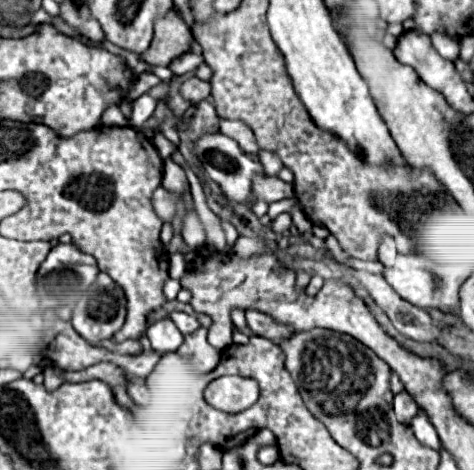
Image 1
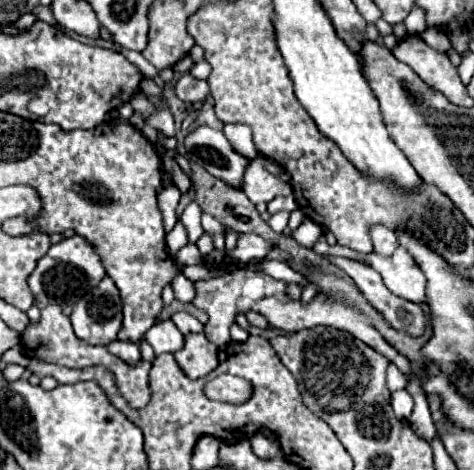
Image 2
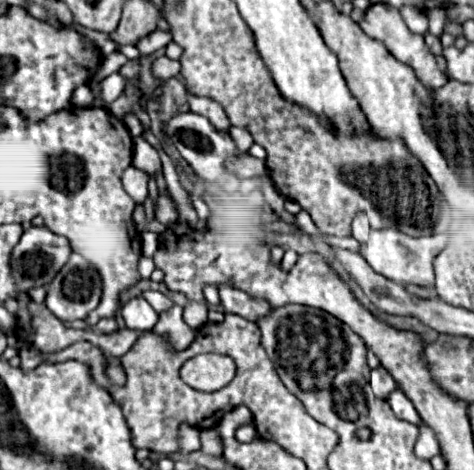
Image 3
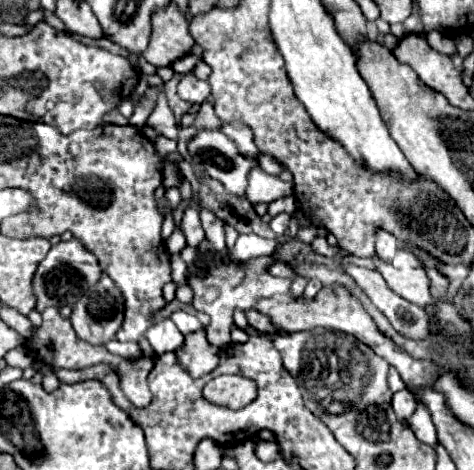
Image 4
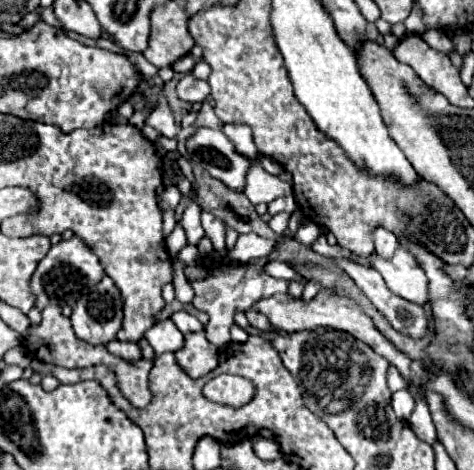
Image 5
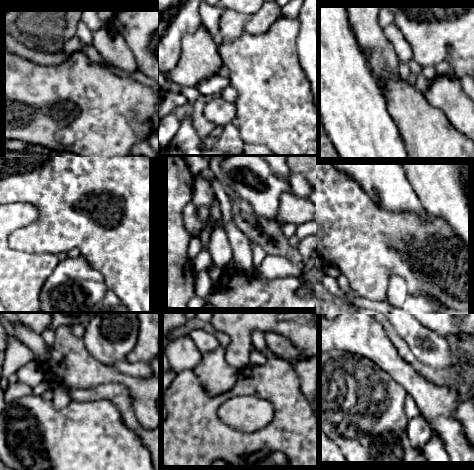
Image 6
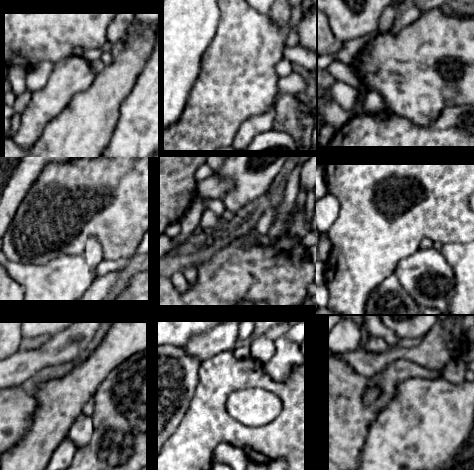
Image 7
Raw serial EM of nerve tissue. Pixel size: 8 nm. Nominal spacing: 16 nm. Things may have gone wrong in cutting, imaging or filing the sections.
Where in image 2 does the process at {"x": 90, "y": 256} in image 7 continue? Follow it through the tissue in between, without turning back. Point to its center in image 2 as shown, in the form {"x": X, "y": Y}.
{"x": 384, "y": 241}

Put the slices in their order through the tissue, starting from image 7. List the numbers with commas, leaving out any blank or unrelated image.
7, 3, 1, 6, 4, 5, 2

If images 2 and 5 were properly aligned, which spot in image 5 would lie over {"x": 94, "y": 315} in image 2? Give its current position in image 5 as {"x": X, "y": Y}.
{"x": 94, "y": 315}

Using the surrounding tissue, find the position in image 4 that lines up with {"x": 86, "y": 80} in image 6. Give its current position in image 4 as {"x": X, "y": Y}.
{"x": 53, "y": 51}

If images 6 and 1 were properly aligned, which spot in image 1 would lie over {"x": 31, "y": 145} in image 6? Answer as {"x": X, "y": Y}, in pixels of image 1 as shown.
{"x": 2, "y": 118}

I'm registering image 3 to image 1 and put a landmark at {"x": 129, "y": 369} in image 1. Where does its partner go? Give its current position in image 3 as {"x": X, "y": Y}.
{"x": 104, "y": 349}

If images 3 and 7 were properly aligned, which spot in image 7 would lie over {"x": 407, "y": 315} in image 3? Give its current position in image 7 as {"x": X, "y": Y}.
{"x": 51, "y": 364}

